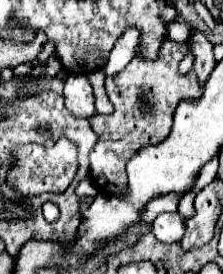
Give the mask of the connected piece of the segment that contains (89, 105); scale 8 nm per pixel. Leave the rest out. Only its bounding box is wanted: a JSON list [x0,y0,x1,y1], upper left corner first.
[63,75,95,119]

